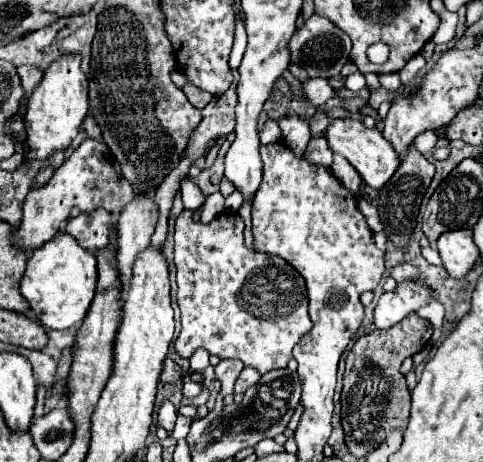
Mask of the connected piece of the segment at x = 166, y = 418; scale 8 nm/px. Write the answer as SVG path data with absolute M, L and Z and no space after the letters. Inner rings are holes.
M164 400L162 406L160 406L160 410L158 410L158 416L156 416L158 426L162 426L166 432L172 432L174 424L176 424L176 418L178 418L178 410L174 408L172 402Z

